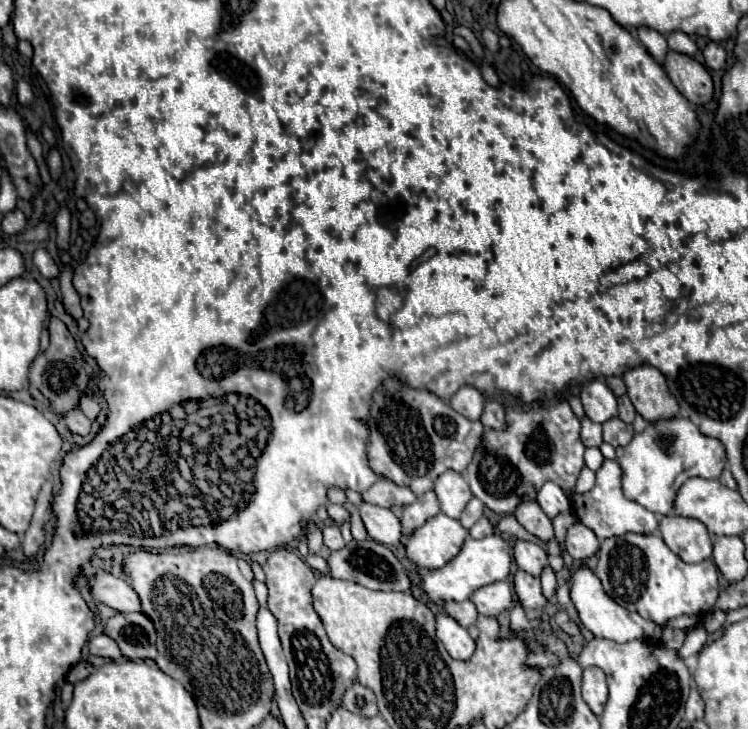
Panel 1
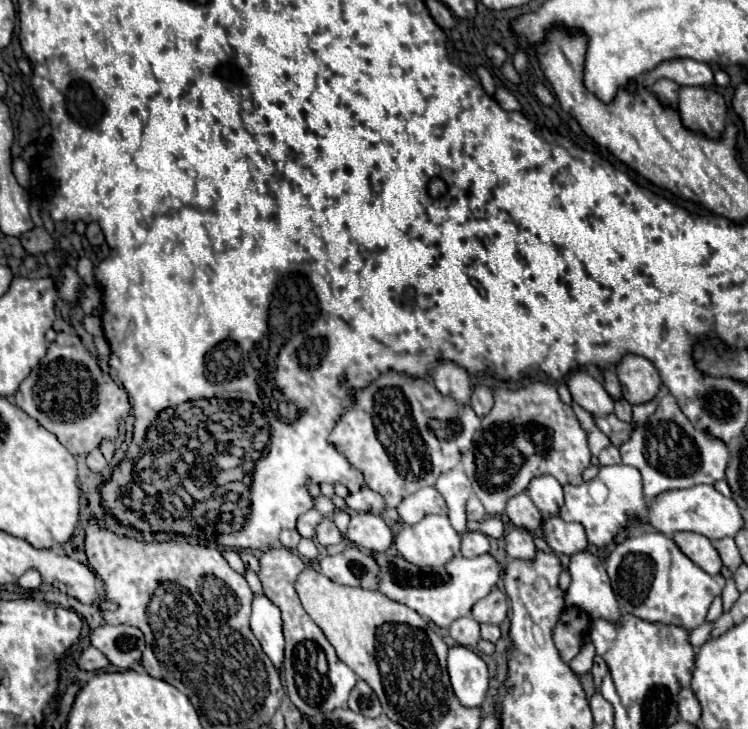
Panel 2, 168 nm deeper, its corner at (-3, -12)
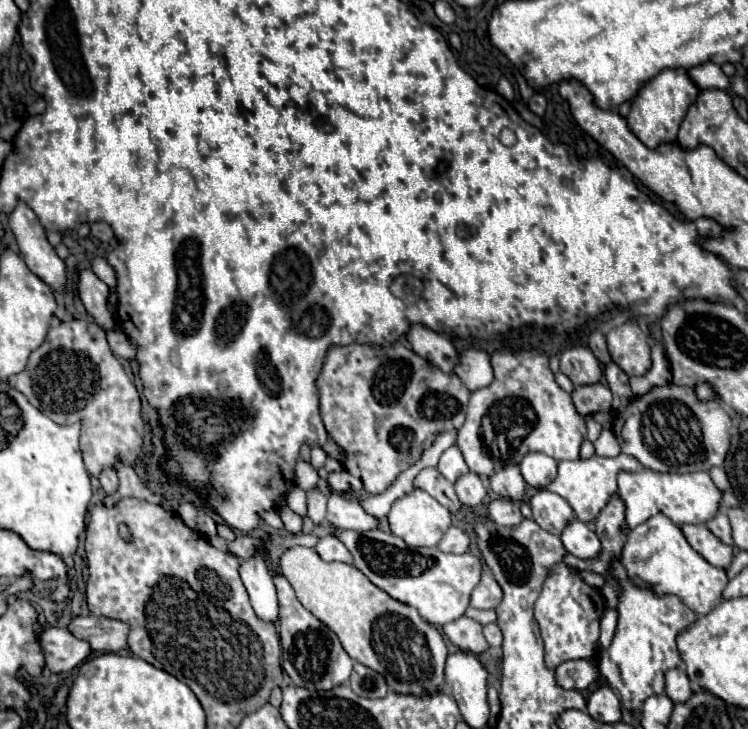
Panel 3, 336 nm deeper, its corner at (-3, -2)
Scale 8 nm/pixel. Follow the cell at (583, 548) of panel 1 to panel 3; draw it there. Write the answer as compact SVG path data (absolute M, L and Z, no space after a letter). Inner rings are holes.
M540 488L534 492L534 496L530 498L530 506L532 506L532 518L534 522L552 532L552 534L562 534L564 526L572 520L574 512L568 506L568 502L564 498L560 498L558 494Z

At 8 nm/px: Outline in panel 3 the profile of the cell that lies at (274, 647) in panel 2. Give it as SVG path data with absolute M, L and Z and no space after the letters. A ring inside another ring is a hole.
M256 552L248 560L240 560L240 578L248 590L254 612L266 622L276 622L278 620L276 588L262 552Z

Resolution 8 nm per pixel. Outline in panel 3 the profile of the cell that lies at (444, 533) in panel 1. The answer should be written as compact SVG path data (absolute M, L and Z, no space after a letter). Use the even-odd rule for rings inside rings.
M412 488L408 494L404 494L392 504L392 510L388 512L388 522L390 522L390 530L396 536L400 536L408 546L428 546L428 548L436 546L442 534L452 524L450 512L420 488Z

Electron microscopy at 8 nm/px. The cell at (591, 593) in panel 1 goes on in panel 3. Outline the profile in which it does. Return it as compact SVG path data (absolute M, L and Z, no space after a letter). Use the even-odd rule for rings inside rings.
M572 518L572 522L568 522L560 538L566 550L578 558L596 558L600 554L598 536L586 522L580 522L578 518Z

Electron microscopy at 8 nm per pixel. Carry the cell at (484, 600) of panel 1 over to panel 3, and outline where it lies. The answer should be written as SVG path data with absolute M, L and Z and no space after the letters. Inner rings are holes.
M484 570L480 582L472 590L470 606L472 608L496 608L500 604L500 600L502 600L502 590L500 590L498 582L492 578L492 574L488 570Z

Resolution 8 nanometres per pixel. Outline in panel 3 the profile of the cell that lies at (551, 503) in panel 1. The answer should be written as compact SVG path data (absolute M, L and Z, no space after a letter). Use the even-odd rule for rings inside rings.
M532 452L532 454L524 454L524 458L520 460L518 466L520 466L520 472L528 486L544 488L556 476L558 462L546 454Z

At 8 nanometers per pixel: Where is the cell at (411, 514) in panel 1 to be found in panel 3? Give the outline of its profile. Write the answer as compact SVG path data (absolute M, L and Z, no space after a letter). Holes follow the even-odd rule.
M424 468L424 470L420 470L420 474L414 478L414 486L426 490L432 498L436 498L450 512L454 512L454 514L460 512L462 504L456 498L452 482L448 482L436 468Z

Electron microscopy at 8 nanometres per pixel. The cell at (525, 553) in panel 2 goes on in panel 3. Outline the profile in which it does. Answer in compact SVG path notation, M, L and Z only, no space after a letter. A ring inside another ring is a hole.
M494 498L488 504L488 510L490 510L490 518L500 526L514 526L522 520L520 504L512 502L510 498Z

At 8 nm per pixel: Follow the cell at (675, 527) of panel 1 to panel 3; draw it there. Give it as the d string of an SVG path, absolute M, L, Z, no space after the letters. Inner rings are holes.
M686 524L682 526L682 532L688 540L688 544L704 556L712 566L716 568L728 568L732 562L732 546L720 542L704 524Z

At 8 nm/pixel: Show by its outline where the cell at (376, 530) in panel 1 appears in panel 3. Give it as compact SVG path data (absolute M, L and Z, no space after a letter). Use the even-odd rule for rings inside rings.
M332 492L328 496L328 512L326 520L338 528L346 530L372 530L378 526L378 520L364 512L358 502L346 500L344 496Z

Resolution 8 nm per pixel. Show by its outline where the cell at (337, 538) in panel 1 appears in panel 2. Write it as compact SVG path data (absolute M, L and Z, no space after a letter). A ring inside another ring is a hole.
M324 518L320 524L318 524L318 530L316 530L316 538L322 546L334 546L342 540L342 534L338 532L336 524L328 518Z

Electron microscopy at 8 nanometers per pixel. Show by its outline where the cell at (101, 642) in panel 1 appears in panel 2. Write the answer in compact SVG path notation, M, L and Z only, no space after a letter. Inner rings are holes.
M88 646L88 648L82 652L82 656L80 656L78 664L80 664L80 668L82 668L82 670L98 672L98 670L104 670L104 668L110 664L110 660L108 660L100 650L96 650L96 648Z

